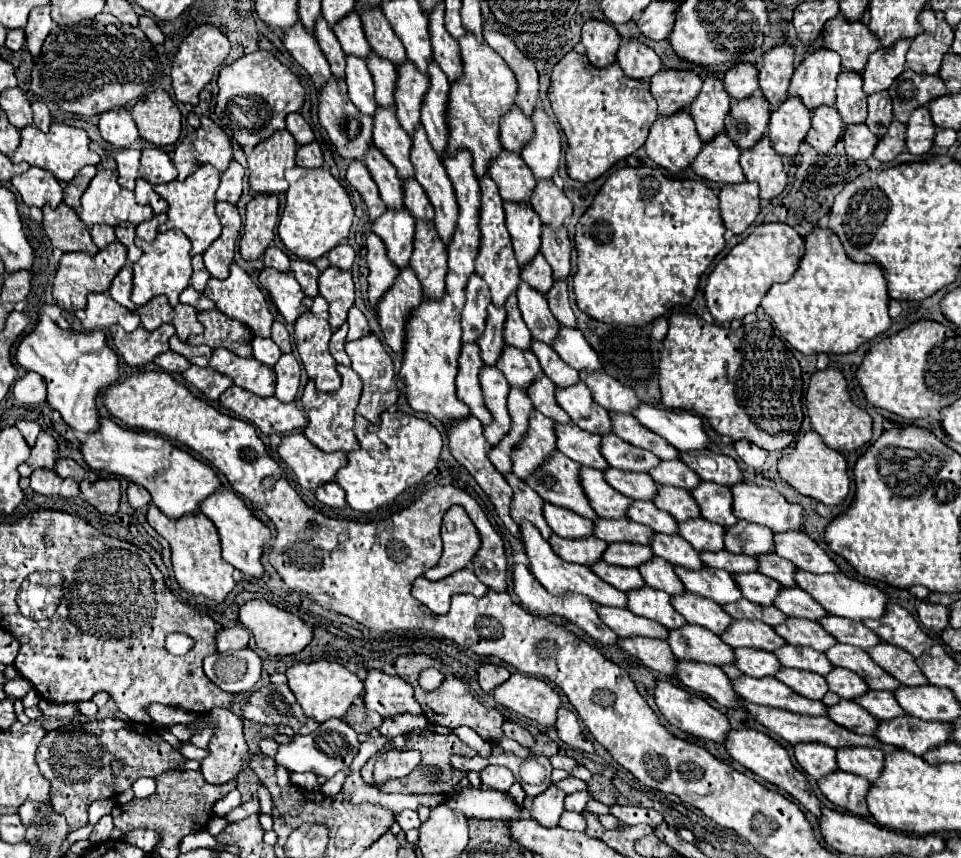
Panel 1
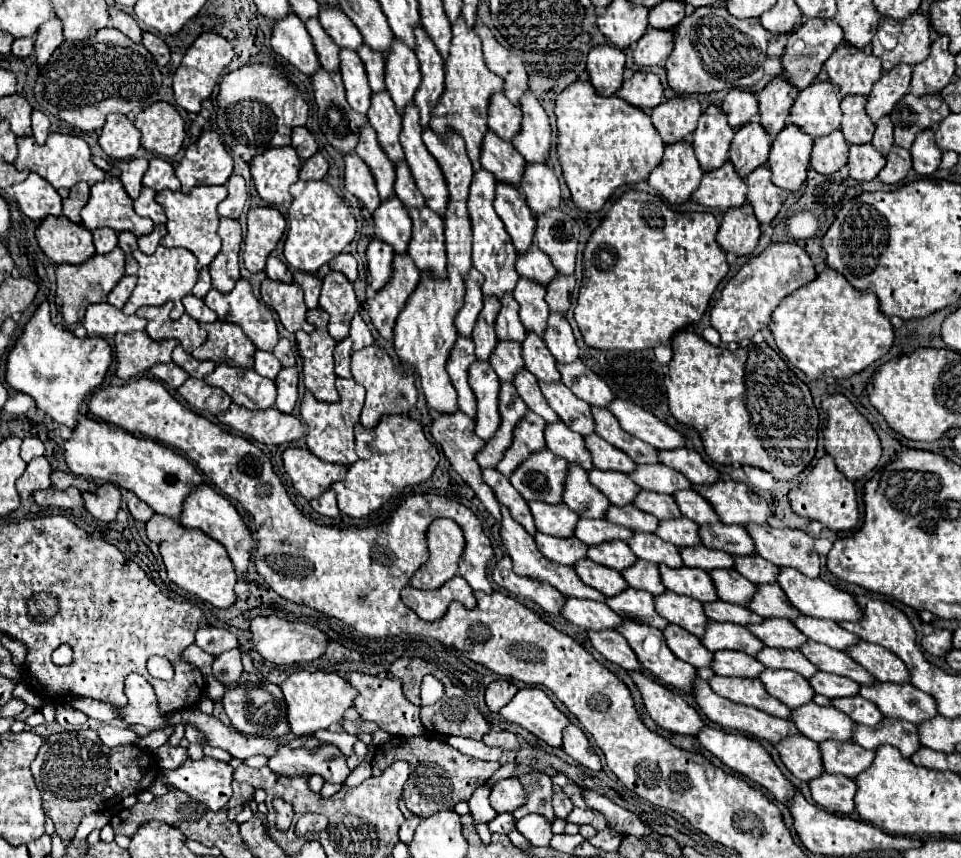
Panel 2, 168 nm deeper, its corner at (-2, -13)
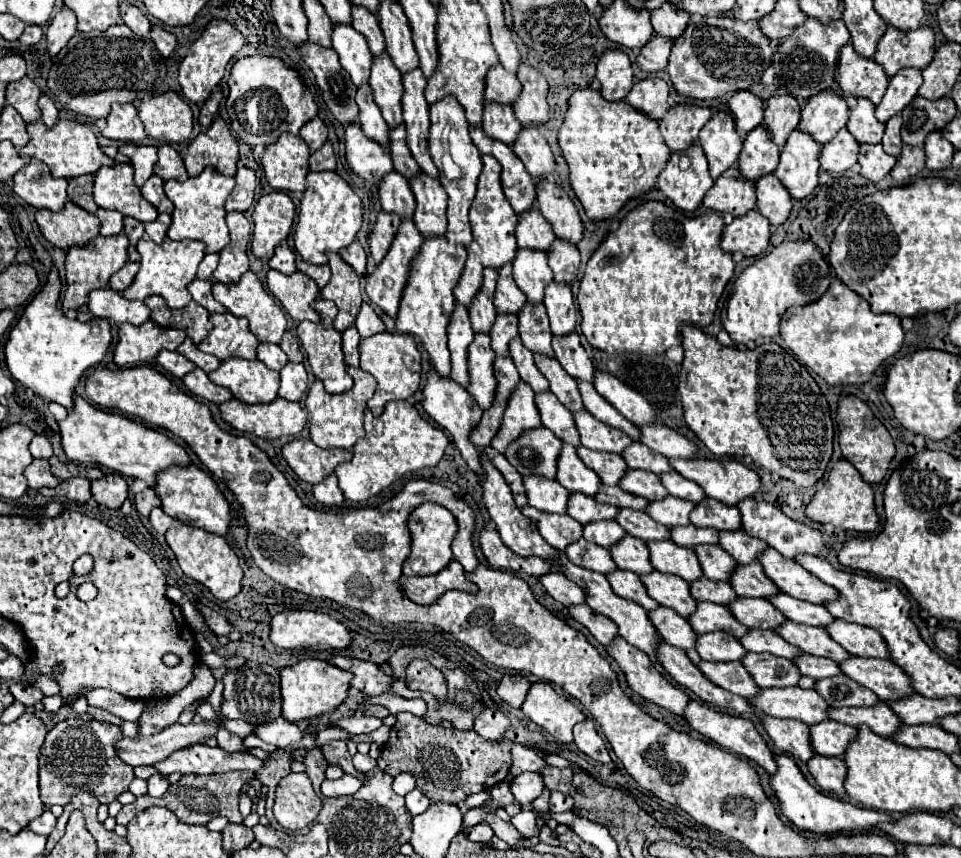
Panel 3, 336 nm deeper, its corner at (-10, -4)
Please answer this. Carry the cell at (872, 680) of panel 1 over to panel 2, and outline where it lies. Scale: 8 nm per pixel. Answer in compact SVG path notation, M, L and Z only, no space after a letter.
M809 641L809 643L801 645L801 653L809 661L813 661L813 665L817 665L819 671L849 677L849 679L857 681L859 685L873 685L875 683L875 677L869 671L865 671L865 667L857 665L851 657L847 657L845 651L835 651L827 645Z

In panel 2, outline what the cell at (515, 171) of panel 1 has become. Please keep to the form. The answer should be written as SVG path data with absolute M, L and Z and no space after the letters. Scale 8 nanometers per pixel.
M489 131L483 139L481 149L481 165L491 171L499 183L513 185L519 189L521 177L525 173L525 159L509 141L499 139L493 131Z

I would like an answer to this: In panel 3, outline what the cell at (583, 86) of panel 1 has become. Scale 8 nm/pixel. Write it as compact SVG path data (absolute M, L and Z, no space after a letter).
M591 88L577 90L571 96L565 122L559 128L559 146L569 166L569 184L591 220L607 220L615 216L631 198L653 190L657 176L671 156L671 150L661 140L659 124L655 120L649 120L627 102L607 102L597 90Z

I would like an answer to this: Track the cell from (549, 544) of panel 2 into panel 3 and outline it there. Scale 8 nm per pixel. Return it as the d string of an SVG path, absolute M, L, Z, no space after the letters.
M527 506L521 508L523 516L531 518L535 526L539 528L541 536L557 550L565 550L571 542L579 540L583 536L583 528L577 520L571 516L557 516L557 514L547 514L547 512L537 512L537 508Z

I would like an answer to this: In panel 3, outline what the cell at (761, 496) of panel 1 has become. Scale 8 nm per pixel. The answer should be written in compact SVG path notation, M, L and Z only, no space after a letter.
M669 458L669 464L683 478L689 478L695 484L699 484L709 498L715 498L715 500L719 500L723 504L729 504L729 506L735 506L741 498L753 496L761 488L759 476L753 470L749 470L747 466L743 466L743 464L735 462L735 460L723 460L721 462L721 460L707 460L707 458L695 458L695 460Z

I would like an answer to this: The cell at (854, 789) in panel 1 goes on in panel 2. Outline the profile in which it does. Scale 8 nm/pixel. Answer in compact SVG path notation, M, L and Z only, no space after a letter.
M823 773L821 777L809 781L813 801L837 815L853 815L855 813L855 793L857 785L853 779L845 775Z

